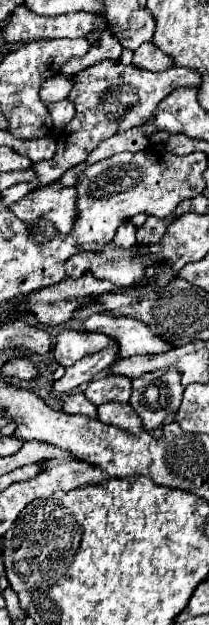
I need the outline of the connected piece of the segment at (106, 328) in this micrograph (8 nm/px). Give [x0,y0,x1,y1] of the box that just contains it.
[85,315,173,357]

